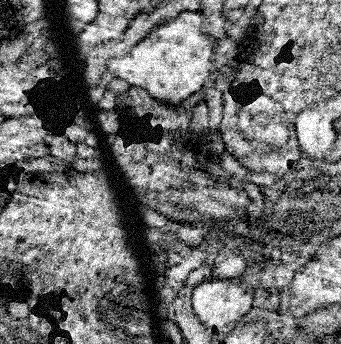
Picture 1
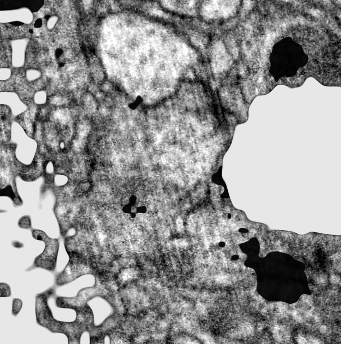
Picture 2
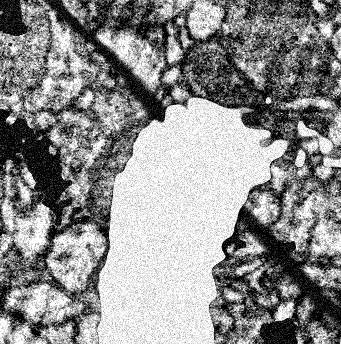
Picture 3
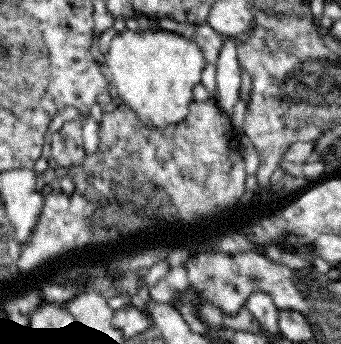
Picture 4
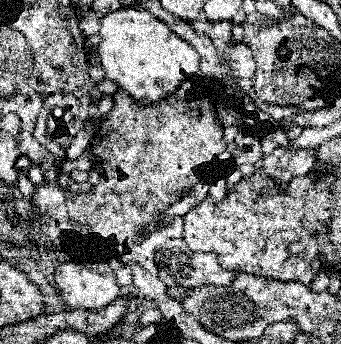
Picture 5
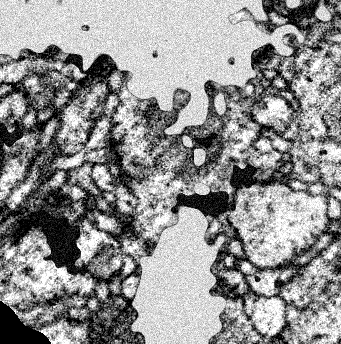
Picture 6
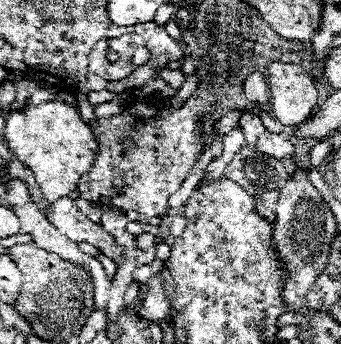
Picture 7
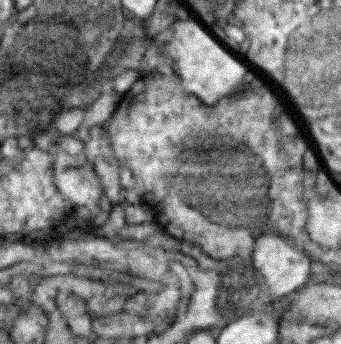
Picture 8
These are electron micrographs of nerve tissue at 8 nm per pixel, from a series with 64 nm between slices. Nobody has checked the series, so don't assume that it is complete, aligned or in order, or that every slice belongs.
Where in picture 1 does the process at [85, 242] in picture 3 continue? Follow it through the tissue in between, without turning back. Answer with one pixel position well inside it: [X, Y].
[219, 305]

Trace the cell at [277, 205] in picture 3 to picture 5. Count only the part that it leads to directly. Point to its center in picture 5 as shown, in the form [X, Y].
[284, 166]

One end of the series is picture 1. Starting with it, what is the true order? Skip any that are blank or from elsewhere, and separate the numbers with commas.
1, 7, 5, 2, 4, 6, 8, 3

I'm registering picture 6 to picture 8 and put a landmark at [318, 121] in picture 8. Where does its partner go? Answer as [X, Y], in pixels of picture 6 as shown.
[328, 88]

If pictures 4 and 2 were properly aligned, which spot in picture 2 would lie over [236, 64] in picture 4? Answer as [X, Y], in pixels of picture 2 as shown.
[224, 47]

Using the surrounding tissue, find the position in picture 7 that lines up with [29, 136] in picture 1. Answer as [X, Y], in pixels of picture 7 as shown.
[138, 342]

